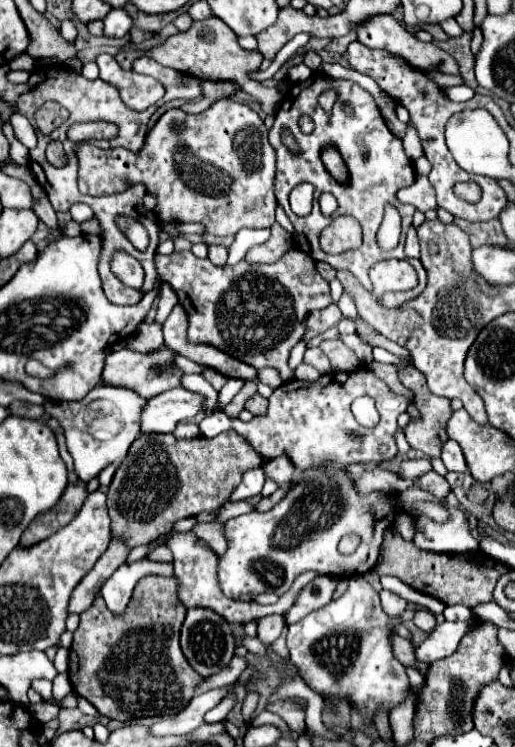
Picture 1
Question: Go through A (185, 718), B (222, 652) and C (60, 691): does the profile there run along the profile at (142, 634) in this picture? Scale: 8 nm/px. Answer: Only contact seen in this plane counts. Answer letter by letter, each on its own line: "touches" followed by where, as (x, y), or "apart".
A: touches (182, 709)
B: touches (182, 651)
C: touches (70, 681)

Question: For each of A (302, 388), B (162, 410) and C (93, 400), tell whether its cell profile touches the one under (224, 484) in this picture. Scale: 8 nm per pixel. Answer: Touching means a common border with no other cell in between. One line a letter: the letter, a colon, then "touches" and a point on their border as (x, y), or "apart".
A: touches (238, 434)
B: touches (157, 432)
C: touches (129, 448)

